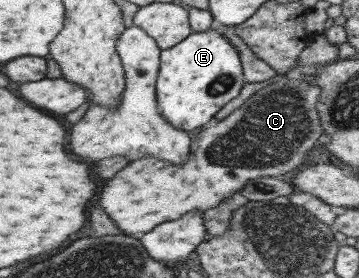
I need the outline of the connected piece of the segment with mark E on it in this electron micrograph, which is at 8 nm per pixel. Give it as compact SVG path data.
M216 27L191 33L174 47L159 53L159 70L154 84L156 109L168 123L191 135L202 126L211 123L214 114L235 98L244 84L239 54L227 40L227 31L224 27Z

